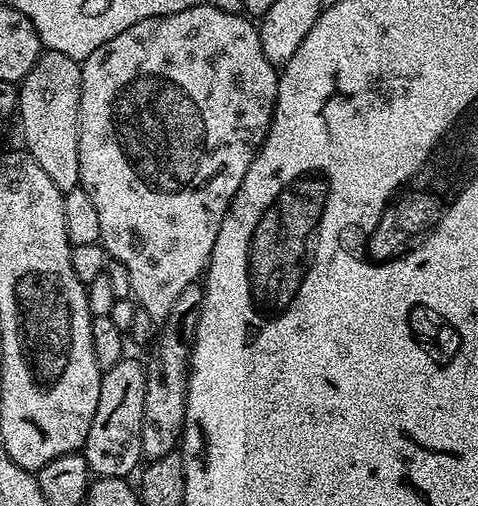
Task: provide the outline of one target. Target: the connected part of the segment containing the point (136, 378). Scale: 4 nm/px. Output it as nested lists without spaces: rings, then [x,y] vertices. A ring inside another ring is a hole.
[[[124,358],[121,362],[117,362],[117,366],[106,369],[102,373],[103,381],[101,382],[101,398],[97,398],[97,414],[93,414],[93,426],[89,426],[89,434],[87,435],[87,443],[81,449],[81,455],[87,460],[88,466],[96,477],[100,476],[121,476],[130,477],[130,472],[134,473],[140,467],[143,460],[143,451],[141,450],[141,410],[145,410],[145,382],[147,381],[147,369],[142,363],[131,358]]]

